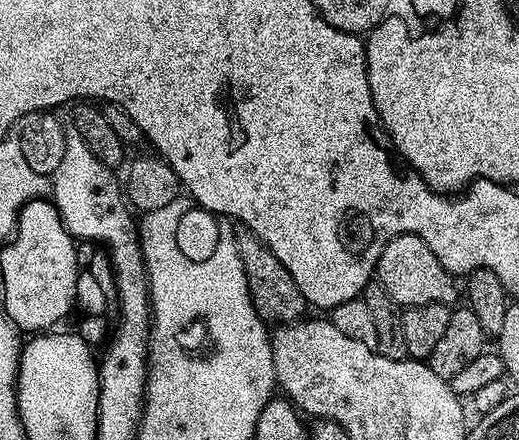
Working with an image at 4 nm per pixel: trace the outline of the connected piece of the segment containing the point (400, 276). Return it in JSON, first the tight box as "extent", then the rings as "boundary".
{"extent":[375,232,459,308],"boundary":[[[402,232],[395,238],[391,238],[387,242],[387,246],[383,246],[383,254],[379,254],[377,259],[375,280],[396,304],[400,304],[405,308],[414,308],[424,304],[447,304],[453,306],[459,300],[459,284],[453,281],[456,280],[454,273],[448,272],[445,264],[439,262],[439,258],[435,254],[431,254],[431,246],[427,246],[427,242],[423,242],[423,238],[419,238],[413,232]]]}

